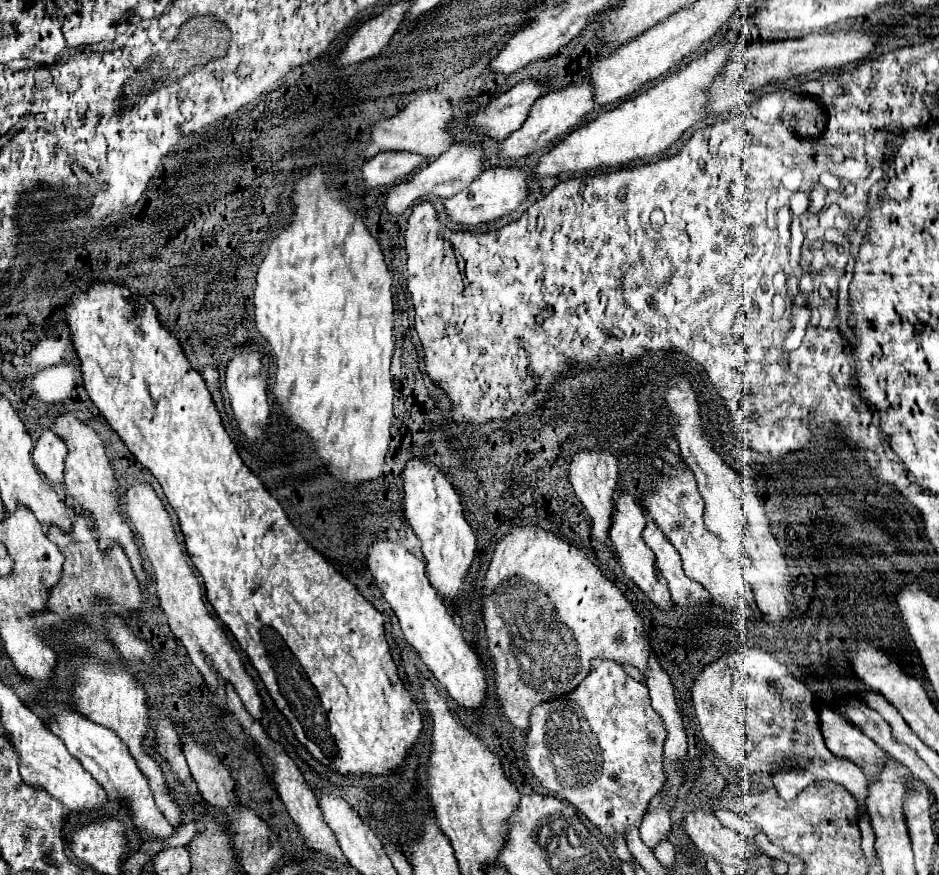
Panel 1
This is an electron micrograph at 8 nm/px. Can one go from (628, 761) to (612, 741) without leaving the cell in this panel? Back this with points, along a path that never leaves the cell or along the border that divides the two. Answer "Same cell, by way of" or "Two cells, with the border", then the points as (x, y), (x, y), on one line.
Same cell, by way of (615, 754)

